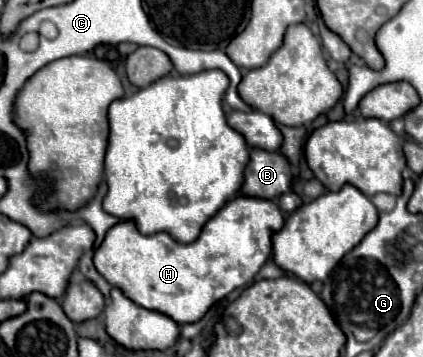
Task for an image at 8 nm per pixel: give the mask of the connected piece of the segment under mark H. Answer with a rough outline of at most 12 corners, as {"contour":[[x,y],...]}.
{"contour":[[239,194],[181,244],[119,222],[95,266],[135,304],[201,320],[283,228]]}

